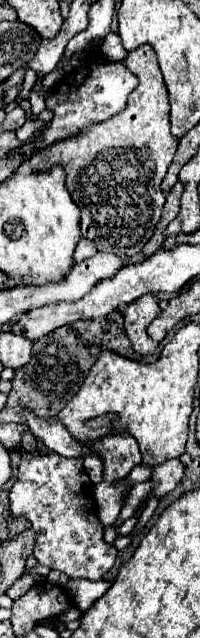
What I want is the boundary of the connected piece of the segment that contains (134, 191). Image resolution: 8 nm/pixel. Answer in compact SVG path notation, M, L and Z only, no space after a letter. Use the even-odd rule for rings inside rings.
M149 45L143 49L135 49L123 59L129 65L131 73L139 79L135 93L131 93L131 101L127 109L107 121L107 125L95 125L95 129L87 129L87 133L79 133L79 137L71 137L71 141L59 141L59 145L49 145L35 153L29 163L33 173L45 173L53 167L63 167L67 179L65 185L81 211L81 233L85 239L91 239L101 253L117 253L119 257L133 257L143 251L143 245L151 239L155 225L161 219L165 195L161 191L161 181L175 157L177 141L169 131L169 97L163 83L163 75L155 57L155 51Z

